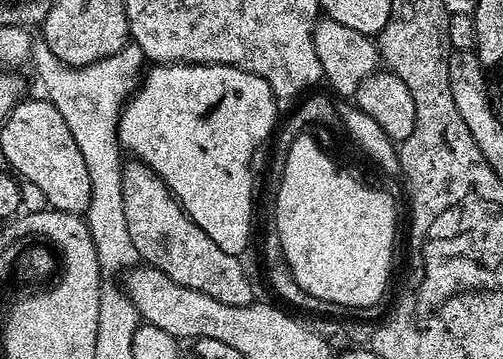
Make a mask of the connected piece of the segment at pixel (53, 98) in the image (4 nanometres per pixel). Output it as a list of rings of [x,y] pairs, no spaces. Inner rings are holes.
[[[40,40],[33,45],[31,61],[34,66],[36,62],[36,70],[44,81],[47,101],[62,112],[62,120],[66,120],[66,128],[70,128],[70,136],[74,136],[74,144],[78,144],[82,160],[86,160],[86,172],[90,174],[90,204],[86,221],[101,267],[108,269],[109,266],[112,270],[119,266],[135,267],[138,255],[126,228],[126,212],[122,212],[122,147],[116,137],[116,129],[125,102],[142,81],[142,71],[146,66],[143,52],[135,44],[127,44],[116,55],[88,66],[67,66]]]

